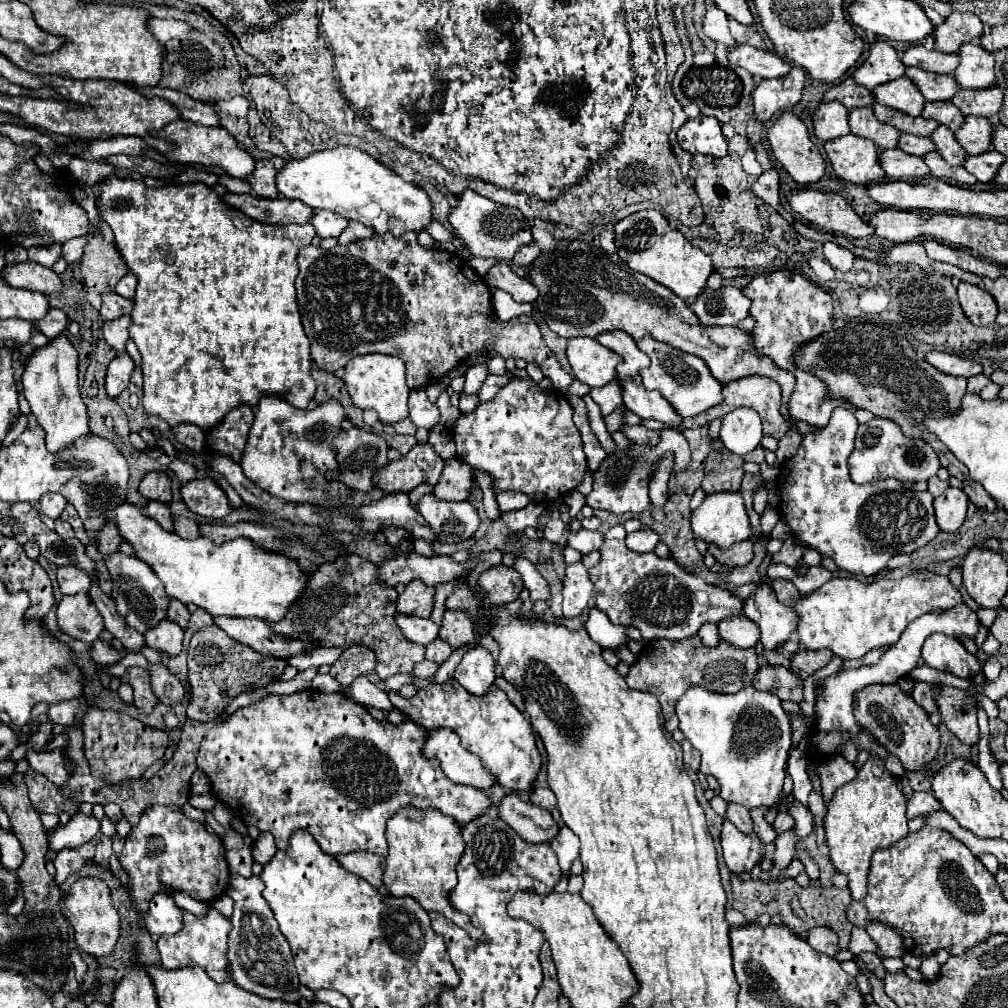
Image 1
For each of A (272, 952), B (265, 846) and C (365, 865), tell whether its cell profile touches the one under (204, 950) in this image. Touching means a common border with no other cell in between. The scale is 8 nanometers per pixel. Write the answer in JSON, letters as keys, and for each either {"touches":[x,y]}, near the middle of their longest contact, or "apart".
{"A":{"touches":[225,949]},"B":"apart","C":"apart"}

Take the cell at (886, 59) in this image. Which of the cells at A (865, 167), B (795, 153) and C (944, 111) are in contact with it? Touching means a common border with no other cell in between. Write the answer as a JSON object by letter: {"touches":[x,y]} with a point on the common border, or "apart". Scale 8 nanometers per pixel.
{"A":"apart","B":"apart","C":"apart"}

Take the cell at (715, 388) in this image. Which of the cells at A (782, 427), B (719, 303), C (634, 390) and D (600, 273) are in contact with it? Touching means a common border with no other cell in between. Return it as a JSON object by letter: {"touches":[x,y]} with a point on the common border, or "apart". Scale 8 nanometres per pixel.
{"A":{"touches":[711,407]},"B":"apart","C":{"touches":[661,396]},"D":{"touches":[684,353]}}

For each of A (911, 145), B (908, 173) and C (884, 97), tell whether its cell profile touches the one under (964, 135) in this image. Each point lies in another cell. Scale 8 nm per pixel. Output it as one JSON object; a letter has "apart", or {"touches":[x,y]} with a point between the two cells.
{"A":"apart","B":"apart","C":"apart"}

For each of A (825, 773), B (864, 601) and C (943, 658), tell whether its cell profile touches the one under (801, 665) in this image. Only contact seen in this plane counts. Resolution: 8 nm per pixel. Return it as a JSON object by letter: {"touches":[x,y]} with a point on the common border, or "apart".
{"A":"apart","B":{"touches":[818,649]},"C":"apart"}

